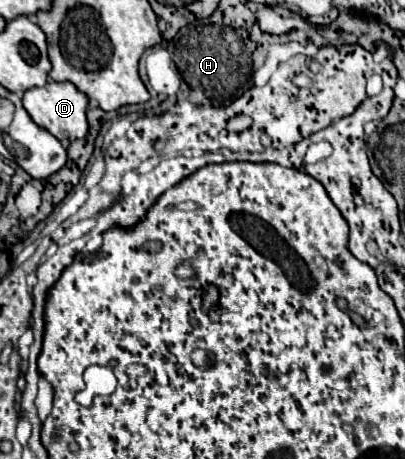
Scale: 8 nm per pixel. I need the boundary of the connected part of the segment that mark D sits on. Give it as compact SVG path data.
M47 82L41 88L31 88L23 96L23 106L39 128L45 128L61 142L73 142L77 138L85 138L89 132L85 116L87 96L81 90L77 90L77 86L71 82Z

